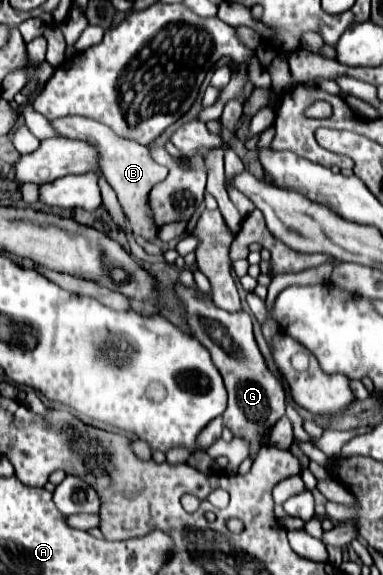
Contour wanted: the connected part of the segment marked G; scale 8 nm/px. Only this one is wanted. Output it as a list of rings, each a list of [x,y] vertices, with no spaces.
[[[185,285],[175,287],[175,295],[185,307],[185,323],[191,335],[211,353],[213,365],[219,369],[225,389],[229,393],[229,403],[223,413],[223,423],[233,431],[235,437],[245,437],[251,441],[251,453],[259,451],[259,435],[267,433],[285,415],[285,393],[275,375],[267,369],[259,347],[253,339],[253,321],[245,311],[229,313],[219,309],[207,293],[189,289]]]

